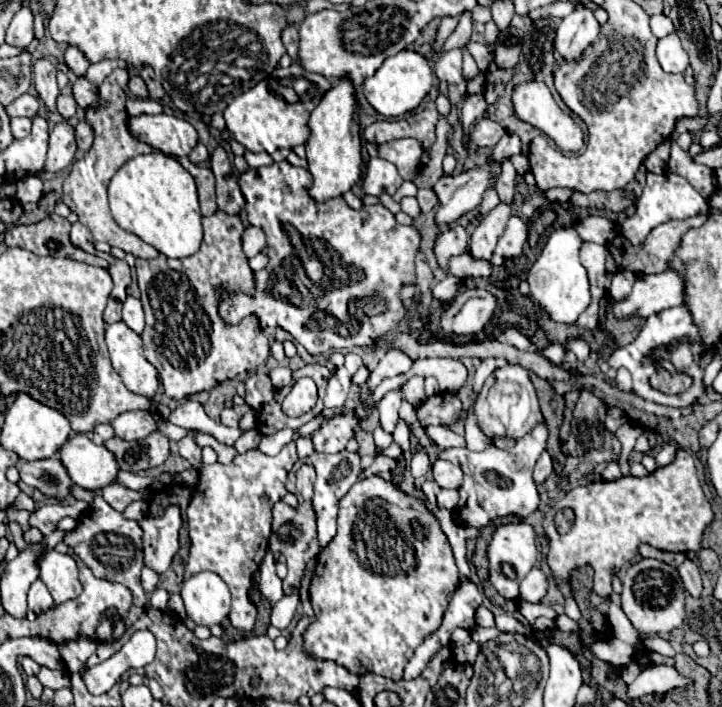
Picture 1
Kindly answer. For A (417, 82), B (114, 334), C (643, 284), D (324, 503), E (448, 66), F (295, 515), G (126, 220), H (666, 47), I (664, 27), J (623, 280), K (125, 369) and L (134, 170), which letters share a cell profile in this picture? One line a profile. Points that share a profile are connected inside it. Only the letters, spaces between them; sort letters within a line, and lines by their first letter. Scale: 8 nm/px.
A
B K
C
D
E
F
G L
H
I
J

